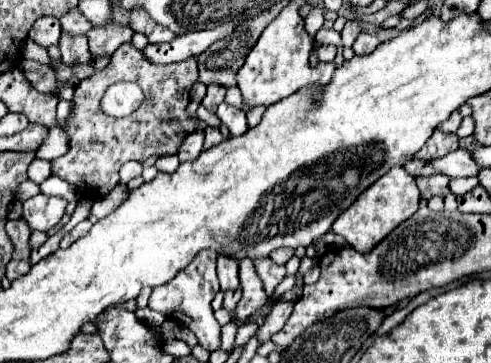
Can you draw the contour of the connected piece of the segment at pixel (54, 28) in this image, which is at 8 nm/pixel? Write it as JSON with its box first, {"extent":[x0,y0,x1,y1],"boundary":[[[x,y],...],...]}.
{"extent":[28,16,60,46],"boundary":[[[44,16],[44,18],[38,18],[38,22],[32,26],[28,38],[32,42],[36,42],[38,46],[52,46],[52,44],[58,44],[58,38],[60,38],[60,22],[58,18],[52,18],[52,16]]]}

